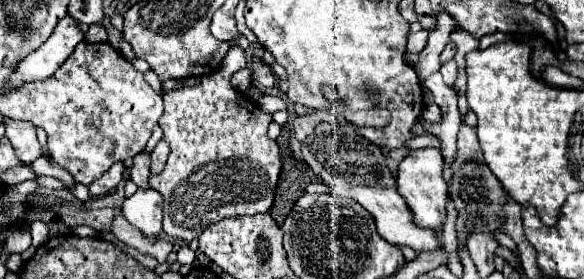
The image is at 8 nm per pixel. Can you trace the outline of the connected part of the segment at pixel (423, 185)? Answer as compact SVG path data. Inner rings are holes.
M427 147L411 151L411 155L399 163L399 175L397 175L397 191L411 209L413 223L417 223L419 227L433 229L435 233L443 231L443 221L447 219L447 201L449 201L447 183L441 177L441 169L443 169L441 151Z

